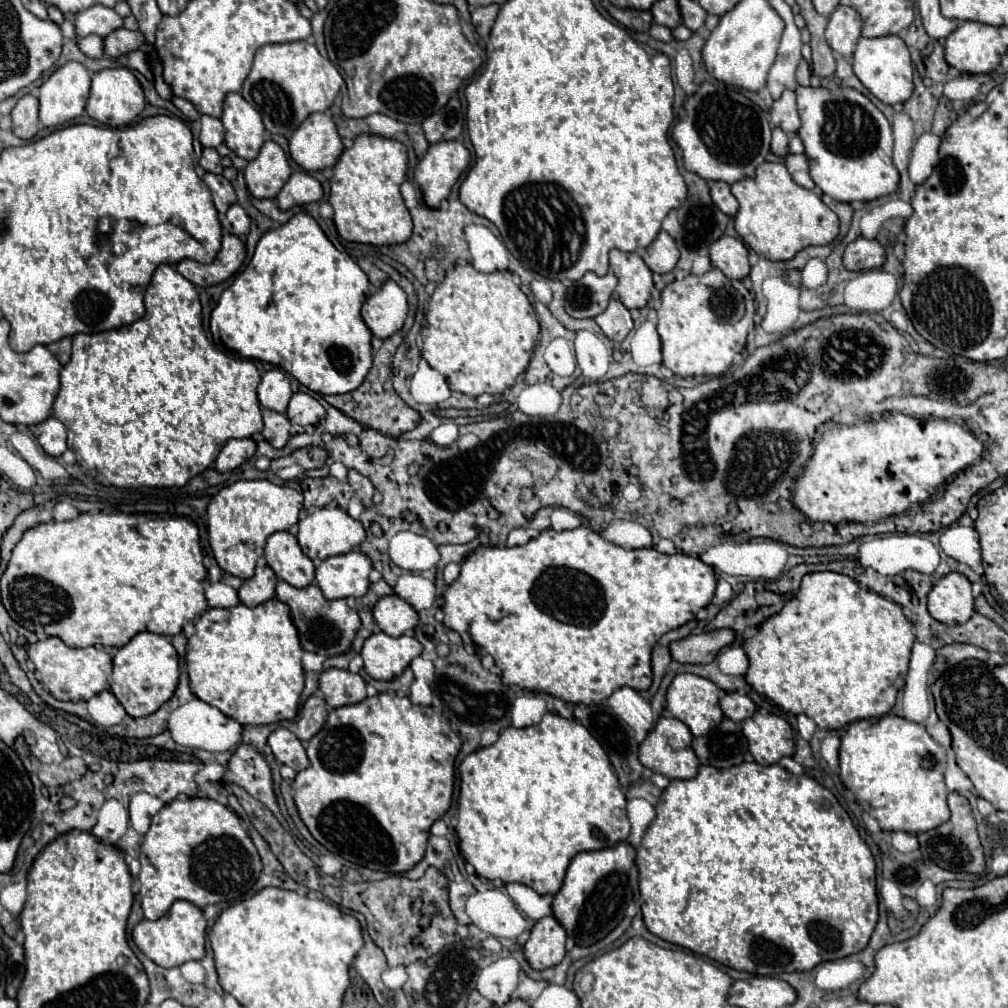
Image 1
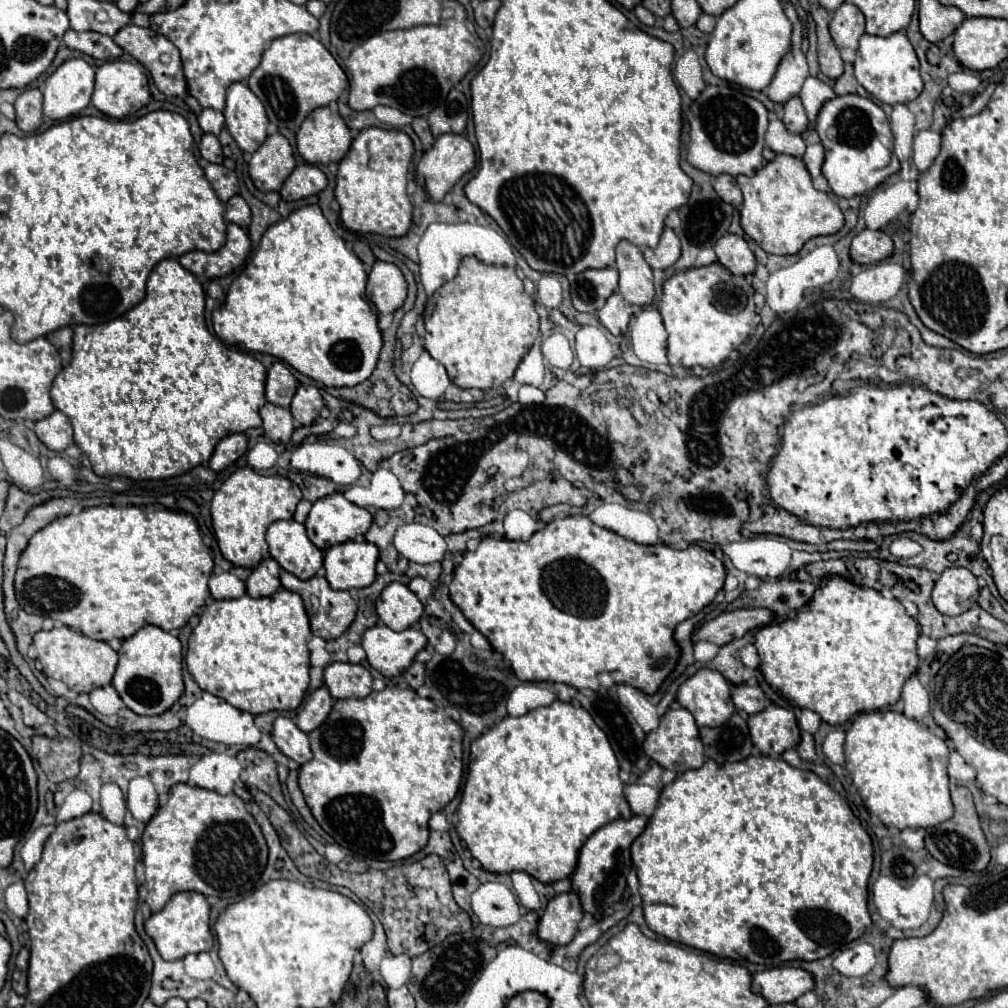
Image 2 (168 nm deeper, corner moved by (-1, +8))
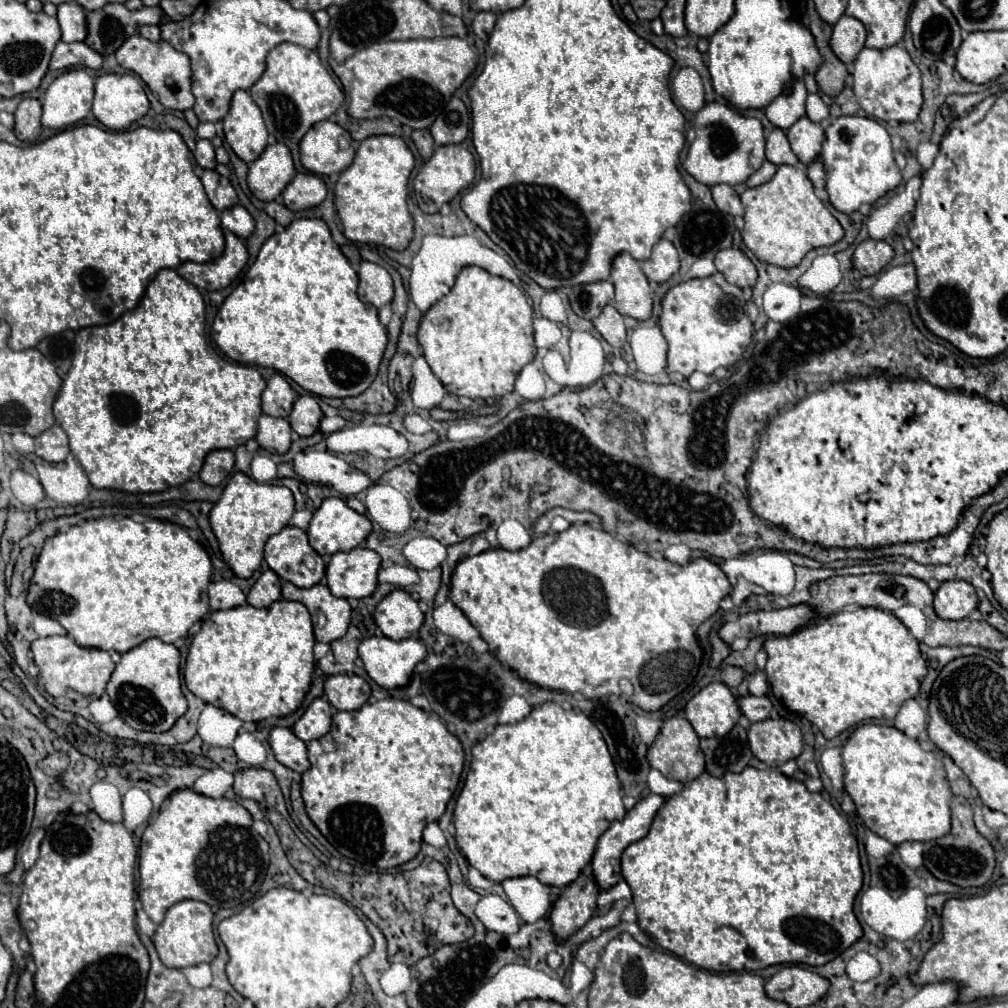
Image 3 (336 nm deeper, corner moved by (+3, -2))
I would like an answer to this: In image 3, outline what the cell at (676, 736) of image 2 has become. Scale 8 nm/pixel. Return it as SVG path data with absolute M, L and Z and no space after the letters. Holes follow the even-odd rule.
M672 716L662 724L660 736L656 736L656 740L650 744L646 758L652 768L660 770L666 778L680 780L682 784L692 782L694 778L698 778L704 772L704 754L700 752L698 736L696 736L692 724L684 716Z

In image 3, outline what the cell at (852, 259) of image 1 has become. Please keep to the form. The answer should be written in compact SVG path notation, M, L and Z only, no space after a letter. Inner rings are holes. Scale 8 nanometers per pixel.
M864 240L862 244L856 246L852 264L854 268L864 274L864 276L874 276L878 274L890 260L894 258L894 250L884 242L884 240Z

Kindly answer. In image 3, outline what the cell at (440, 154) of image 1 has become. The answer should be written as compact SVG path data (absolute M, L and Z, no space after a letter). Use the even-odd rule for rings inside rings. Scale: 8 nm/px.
M460 144L438 146L414 178L414 190L436 206L450 202L476 174L472 154Z

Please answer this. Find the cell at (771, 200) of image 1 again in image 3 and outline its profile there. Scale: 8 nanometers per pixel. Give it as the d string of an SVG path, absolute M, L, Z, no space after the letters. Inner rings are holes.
M778 166L776 174L768 182L756 188L746 188L740 194L740 200L746 208L742 240L760 262L782 268L798 266L812 248L832 246L844 236L844 230L836 224L836 218L816 198L806 172L798 166Z

